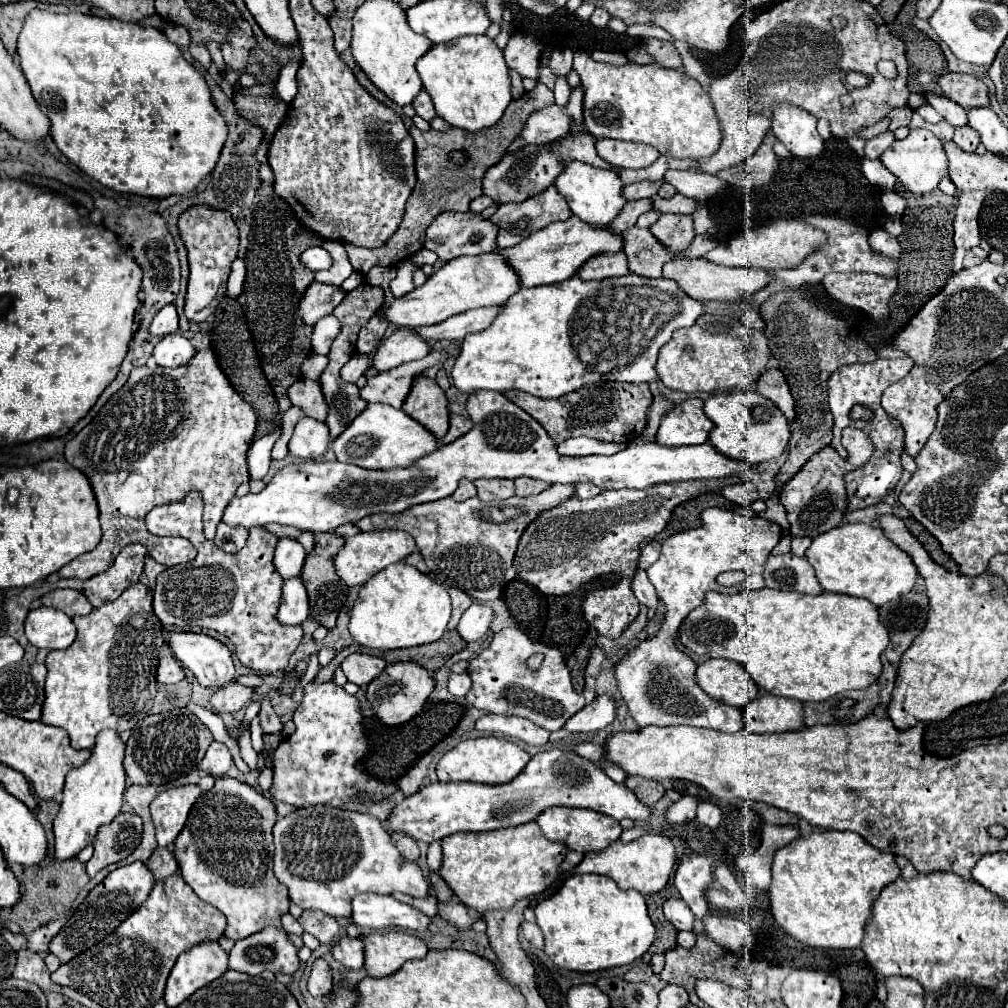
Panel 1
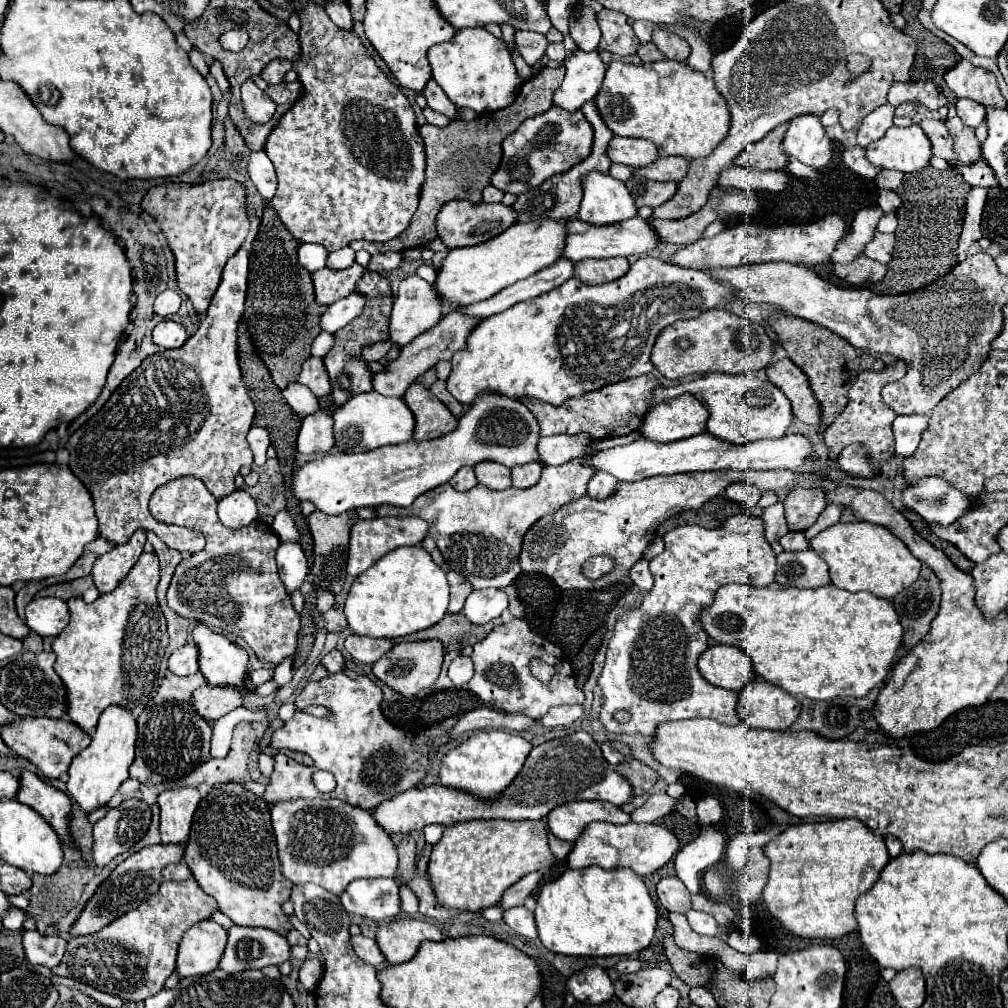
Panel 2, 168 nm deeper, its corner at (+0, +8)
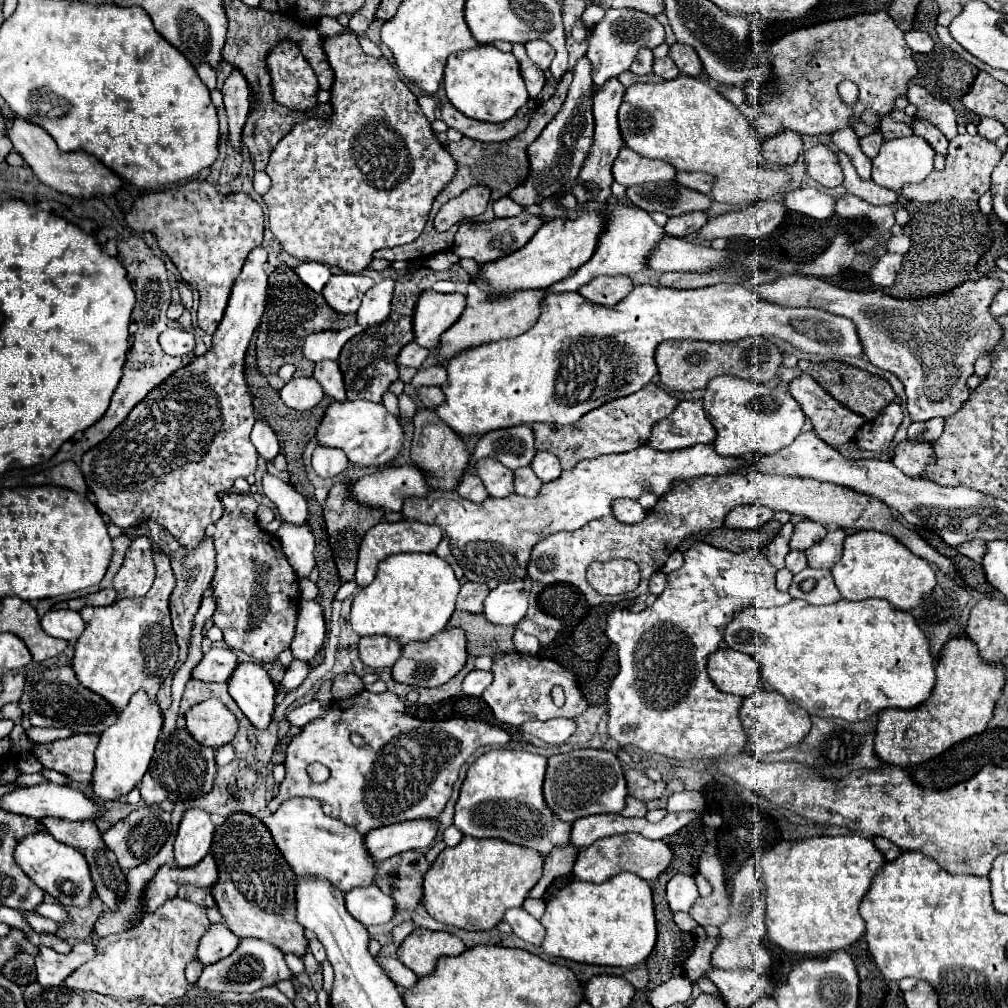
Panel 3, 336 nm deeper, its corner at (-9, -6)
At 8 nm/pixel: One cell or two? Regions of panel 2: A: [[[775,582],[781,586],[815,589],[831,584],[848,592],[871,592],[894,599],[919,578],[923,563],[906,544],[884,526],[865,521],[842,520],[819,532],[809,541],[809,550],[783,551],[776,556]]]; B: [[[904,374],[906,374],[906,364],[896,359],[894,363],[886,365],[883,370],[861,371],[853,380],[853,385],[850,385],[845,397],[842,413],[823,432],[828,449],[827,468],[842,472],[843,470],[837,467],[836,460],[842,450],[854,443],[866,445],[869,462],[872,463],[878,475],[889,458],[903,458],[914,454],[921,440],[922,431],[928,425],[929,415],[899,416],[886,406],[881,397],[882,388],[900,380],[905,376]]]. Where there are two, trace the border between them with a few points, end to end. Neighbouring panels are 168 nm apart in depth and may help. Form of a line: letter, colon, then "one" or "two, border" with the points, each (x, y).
A: two, border (809, 549), (813, 549), (823, 559), (827, 565), (831, 582)
B: two, border (897, 415), (893, 420), (892, 429), (895, 453), (898, 456)

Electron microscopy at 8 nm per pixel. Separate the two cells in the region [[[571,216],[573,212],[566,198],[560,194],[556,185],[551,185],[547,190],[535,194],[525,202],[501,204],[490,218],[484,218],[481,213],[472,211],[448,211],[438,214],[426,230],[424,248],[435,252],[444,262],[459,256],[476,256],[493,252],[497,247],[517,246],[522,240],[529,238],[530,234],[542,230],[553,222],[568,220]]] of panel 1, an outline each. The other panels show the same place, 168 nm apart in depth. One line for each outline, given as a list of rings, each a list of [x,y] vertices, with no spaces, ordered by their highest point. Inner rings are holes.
[[[551,185],[547,190],[539,192],[526,199],[525,202],[501,204],[490,221],[499,228],[497,237],[497,247],[509,248],[517,246],[522,240],[529,238],[530,234],[542,230],[553,222],[568,220],[573,216],[572,209],[568,206],[566,198],[560,194],[556,185]]]
[[[443,212],[438,214],[426,230],[424,248],[432,250],[438,258],[448,262],[459,256],[476,256],[493,252],[497,249],[497,237],[499,228],[489,218],[484,218],[481,213],[466,212]]]

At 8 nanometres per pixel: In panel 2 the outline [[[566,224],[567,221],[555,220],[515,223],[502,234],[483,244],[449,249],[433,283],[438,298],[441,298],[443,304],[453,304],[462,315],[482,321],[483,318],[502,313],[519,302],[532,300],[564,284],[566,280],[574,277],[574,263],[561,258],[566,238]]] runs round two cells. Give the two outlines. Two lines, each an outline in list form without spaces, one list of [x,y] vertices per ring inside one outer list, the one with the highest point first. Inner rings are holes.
[[[555,220],[515,223],[502,234],[483,242],[483,244],[449,249],[448,255],[442,260],[442,265],[437,270],[436,281],[433,283],[438,298],[441,298],[443,304],[453,304],[455,308],[486,301],[504,288],[514,285],[518,280],[524,280],[524,278],[547,268],[559,260],[562,255],[566,238],[566,224],[567,221],[557,222]]]
[[[560,257],[547,268],[524,278],[524,280],[518,280],[514,285],[504,288],[486,301],[459,306],[457,310],[462,315],[482,321],[483,318],[489,318],[489,316],[504,312],[504,310],[509,310],[519,302],[532,300],[540,294],[550,292],[572,277],[574,277],[574,263]]]

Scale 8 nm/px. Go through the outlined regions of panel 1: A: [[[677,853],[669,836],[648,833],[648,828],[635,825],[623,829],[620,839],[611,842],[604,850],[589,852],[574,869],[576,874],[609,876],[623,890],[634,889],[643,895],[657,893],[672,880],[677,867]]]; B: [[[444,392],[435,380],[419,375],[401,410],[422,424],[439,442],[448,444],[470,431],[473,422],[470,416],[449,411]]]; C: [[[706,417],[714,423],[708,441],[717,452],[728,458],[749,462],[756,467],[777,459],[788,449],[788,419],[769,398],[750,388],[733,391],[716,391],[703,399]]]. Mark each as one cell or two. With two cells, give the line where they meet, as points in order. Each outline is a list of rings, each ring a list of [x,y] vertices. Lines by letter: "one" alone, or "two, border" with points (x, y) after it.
A: two, border (647, 833), (641, 834), (630, 841), (620, 839)
B: two, border (450, 412), (448, 414), (448, 428), (441, 438), (442, 441)
C: one

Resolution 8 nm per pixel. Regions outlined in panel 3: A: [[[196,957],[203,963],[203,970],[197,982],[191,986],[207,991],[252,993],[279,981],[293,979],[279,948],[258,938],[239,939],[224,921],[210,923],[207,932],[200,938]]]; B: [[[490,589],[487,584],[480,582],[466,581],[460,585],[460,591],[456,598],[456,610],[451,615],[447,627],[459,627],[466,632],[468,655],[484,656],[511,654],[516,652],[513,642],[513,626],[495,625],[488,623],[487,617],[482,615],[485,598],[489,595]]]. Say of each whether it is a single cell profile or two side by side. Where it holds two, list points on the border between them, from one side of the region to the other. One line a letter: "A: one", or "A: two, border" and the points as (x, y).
A: two, border (240, 939), (236, 947), (223, 958), (203, 965)
B: two, border (456, 610), (462, 609), (473, 613), (481, 613)

